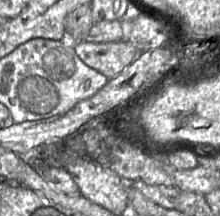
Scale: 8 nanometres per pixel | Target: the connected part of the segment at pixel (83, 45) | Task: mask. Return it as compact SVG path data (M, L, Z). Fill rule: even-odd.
M126 40L107 43L75 42L78 57L90 68L112 79L139 55L138 49Z

